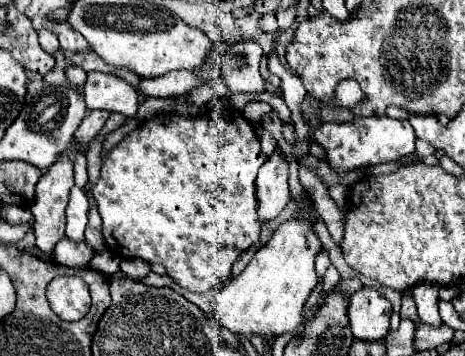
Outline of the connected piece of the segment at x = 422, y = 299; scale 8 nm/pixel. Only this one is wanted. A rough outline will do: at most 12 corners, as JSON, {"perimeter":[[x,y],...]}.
{"perimeter":[[433,283],[413,287],[419,319],[425,325],[443,325],[437,311]]}

